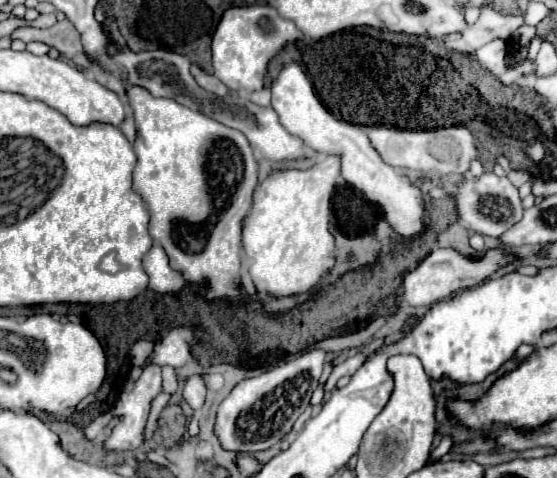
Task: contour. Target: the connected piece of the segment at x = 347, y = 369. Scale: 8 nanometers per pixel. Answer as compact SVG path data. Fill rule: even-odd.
M385 337L372 340L365 348L355 356L348 358L343 363L333 368L328 380L325 383L325 392L335 388L335 385L341 376L352 376L366 361L372 353L383 345Z

